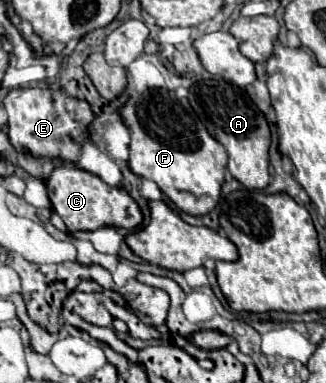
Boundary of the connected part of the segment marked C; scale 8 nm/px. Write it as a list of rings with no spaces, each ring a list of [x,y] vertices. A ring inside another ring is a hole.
[[[59,166],[53,170],[53,174],[45,180],[47,192],[53,204],[53,210],[61,216],[65,222],[67,230],[73,234],[77,230],[97,230],[103,226],[113,226],[113,228],[135,228],[143,222],[143,214],[137,206],[137,202],[123,190],[123,188],[113,188],[105,184],[99,176],[81,170],[77,166]]]

